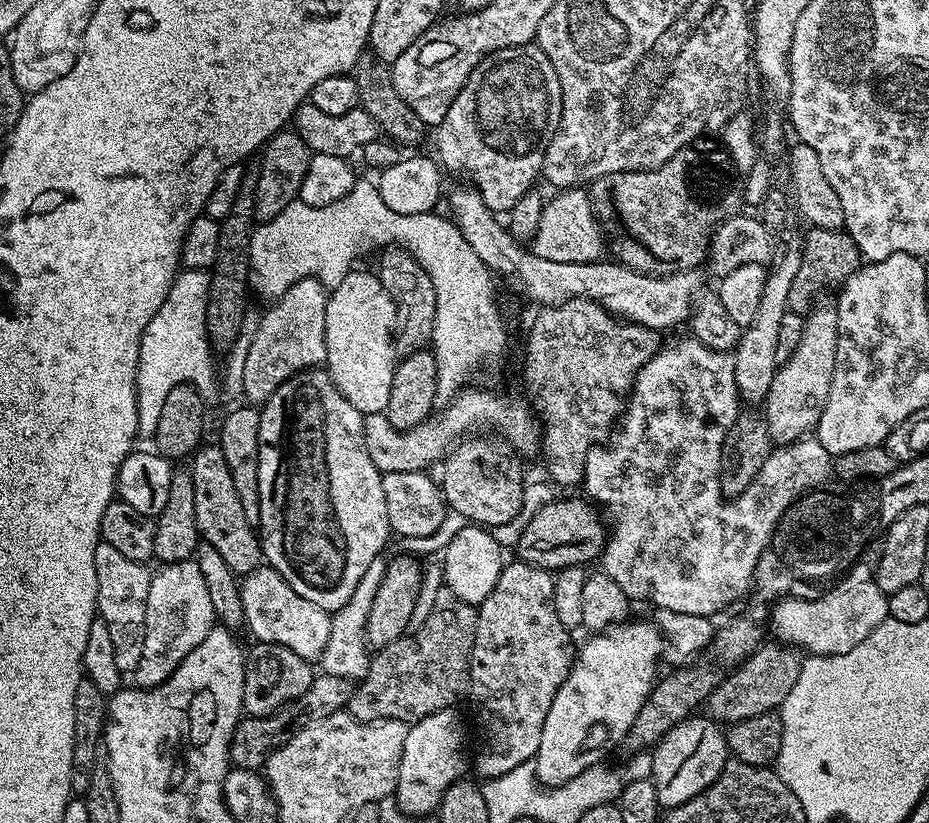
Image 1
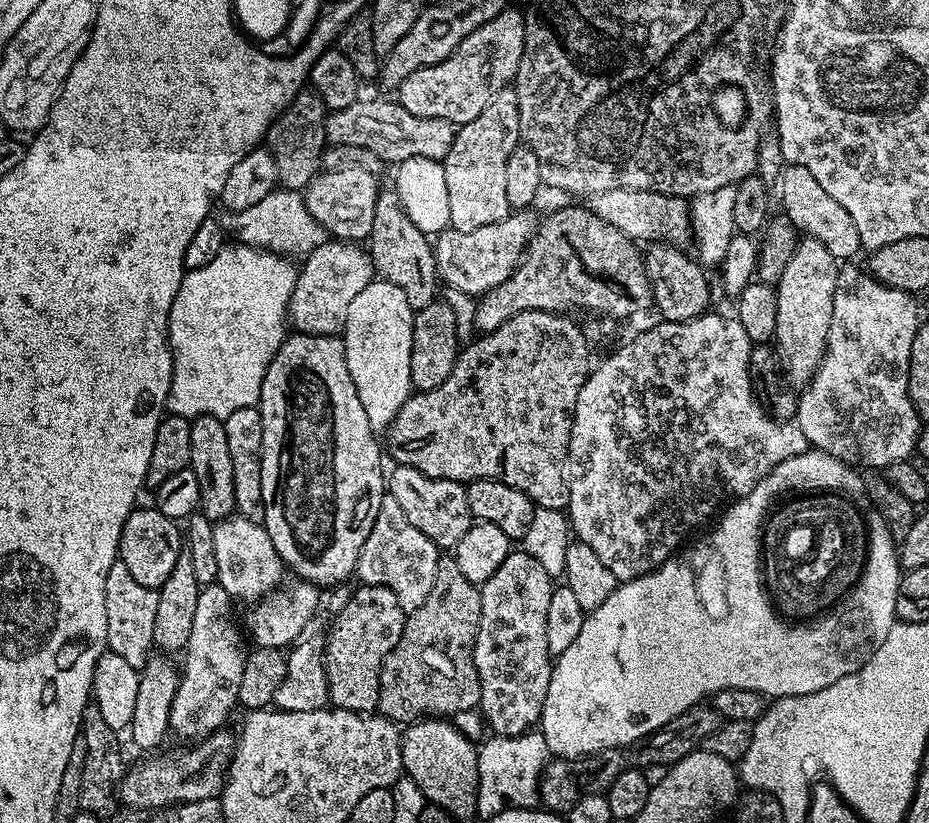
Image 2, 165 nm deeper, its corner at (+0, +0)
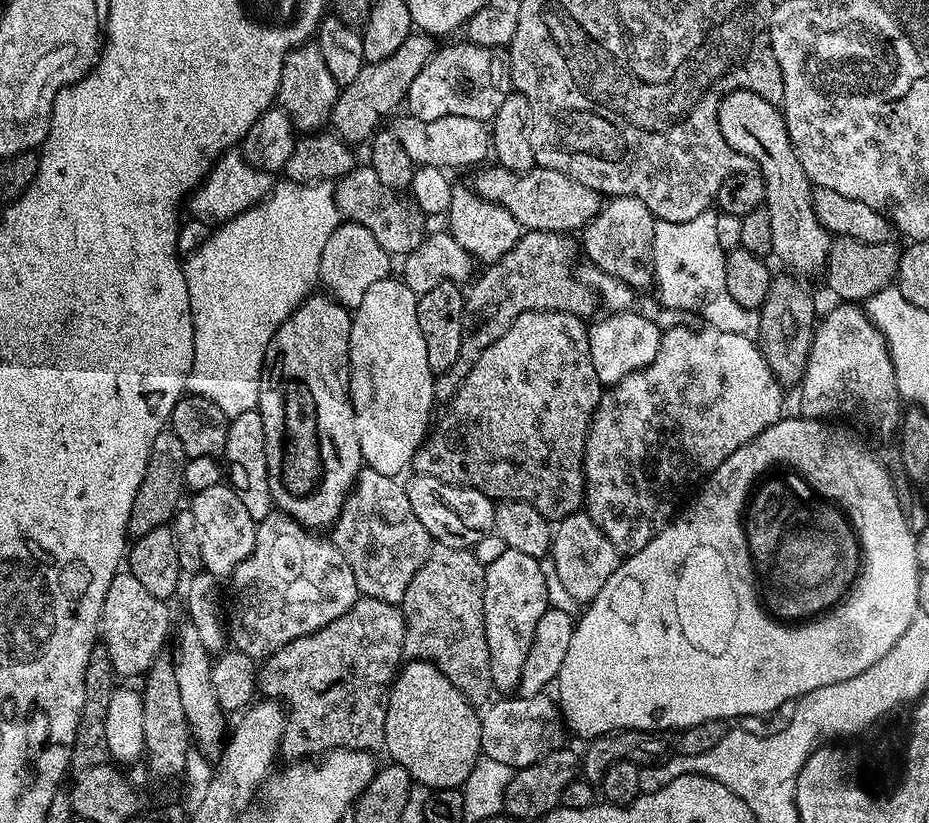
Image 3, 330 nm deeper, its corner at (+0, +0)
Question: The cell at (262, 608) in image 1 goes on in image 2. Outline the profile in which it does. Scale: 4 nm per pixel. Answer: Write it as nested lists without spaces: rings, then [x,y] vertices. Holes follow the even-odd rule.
[[[233,514],[225,520],[215,521],[212,529],[214,555],[218,561],[218,583],[231,594],[233,601],[255,602],[281,587],[286,569],[263,524],[255,524],[250,522],[250,518]]]

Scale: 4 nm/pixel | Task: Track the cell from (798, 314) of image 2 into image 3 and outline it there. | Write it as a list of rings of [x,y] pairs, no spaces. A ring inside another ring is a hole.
[[[740,88],[725,96],[718,106],[718,130],[722,130],[722,138],[738,154],[746,154],[755,162],[761,178],[764,180],[764,204],[770,214],[770,231],[774,234],[772,243],[772,256],[780,259],[785,264],[785,269],[791,270],[797,277],[809,278],[816,271],[818,273],[825,267],[828,250],[831,248],[833,237],[824,229],[822,222],[814,214],[812,205],[813,183],[809,180],[806,170],[802,170],[802,162],[798,162],[798,154],[794,154],[794,146],[790,142],[788,127],[784,121],[784,113],[777,105],[771,104],[753,92]]]

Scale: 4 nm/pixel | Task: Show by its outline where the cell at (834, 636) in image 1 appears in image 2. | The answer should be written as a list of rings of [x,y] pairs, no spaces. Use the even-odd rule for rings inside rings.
[[[809,450],[802,454],[794,454],[794,458],[786,458],[782,462],[773,464],[770,471],[749,490],[747,496],[733,499],[723,509],[722,515],[719,517],[719,520],[721,519],[720,525],[709,536],[702,537],[697,544],[689,543],[683,550],[677,551],[673,559],[668,560],[662,566],[658,566],[653,572],[648,572],[645,576],[639,576],[633,580],[617,583],[616,589],[610,594],[610,598],[606,598],[606,602],[602,602],[602,606],[598,606],[594,611],[585,615],[582,630],[578,630],[578,638],[574,638],[574,642],[570,642],[570,646],[566,646],[562,655],[555,657],[552,665],[552,677],[550,678],[550,690],[546,690],[546,702],[538,725],[538,730],[544,736],[545,749],[553,757],[561,760],[573,760],[579,756],[589,756],[607,748],[623,749],[624,744],[633,743],[632,745],[635,745],[637,742],[651,737],[652,733],[658,731],[662,726],[666,726],[666,722],[678,718],[678,714],[690,710],[705,698],[712,698],[720,691],[728,689],[738,692],[756,691],[767,698],[801,696],[802,694],[814,694],[814,690],[822,690],[826,686],[838,682],[838,678],[857,672],[871,658],[874,650],[878,650],[878,646],[882,646],[882,642],[886,642],[886,634],[890,634],[892,625],[897,623],[896,599],[898,598],[898,586],[900,585],[902,569],[898,555],[898,544],[892,539],[891,530],[887,528],[883,518],[876,514],[873,515],[873,520],[870,520],[870,539],[868,554],[864,561],[864,571],[861,572],[860,579],[852,585],[847,595],[835,607],[823,613],[815,622],[796,622],[793,623],[796,624],[793,628],[788,625],[791,623],[781,619],[776,608],[770,603],[770,597],[762,579],[761,549],[762,529],[765,526],[766,517],[773,507],[772,499],[775,496],[782,495],[787,488],[805,488],[803,491],[808,494],[852,494],[848,492],[854,491],[860,484],[856,475],[858,475],[858,472],[853,465],[844,464],[838,458],[834,458],[825,452]]]

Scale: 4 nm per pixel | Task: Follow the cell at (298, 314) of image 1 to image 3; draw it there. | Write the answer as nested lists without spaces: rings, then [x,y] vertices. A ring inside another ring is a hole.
[[[342,222],[330,234],[326,242],[326,247],[322,250],[322,262],[320,263],[319,283],[324,284],[323,291],[338,301],[346,309],[355,310],[366,298],[366,290],[374,286],[374,282],[382,282],[393,275],[393,257],[389,256],[382,246],[378,246],[378,241],[374,239],[374,234],[366,230],[366,226]]]

